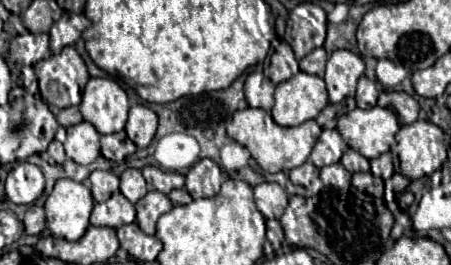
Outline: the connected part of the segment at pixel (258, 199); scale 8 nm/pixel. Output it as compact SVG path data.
M263 182L263 184L257 184L253 190L255 190L255 204L265 218L281 218L283 216L283 210L285 210L289 198L279 184Z

